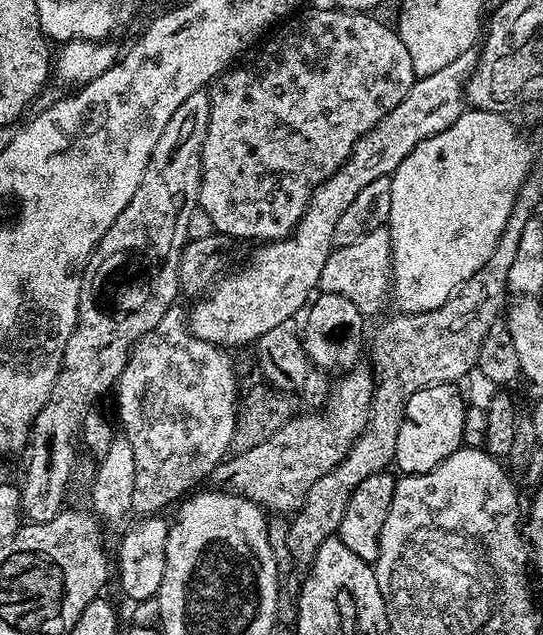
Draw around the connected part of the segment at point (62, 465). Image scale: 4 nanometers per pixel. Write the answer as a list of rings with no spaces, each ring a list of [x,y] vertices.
[[[203,90],[189,96],[180,110],[172,114],[168,126],[164,126],[164,134],[160,134],[160,142],[156,142],[156,150],[152,150],[144,178],[136,194],[132,194],[132,202],[124,206],[120,218],[116,218],[104,238],[100,238],[86,264],[78,299],[78,321],[66,343],[62,368],[56,374],[56,382],[52,382],[48,402],[44,402],[40,414],[34,419],[34,431],[28,445],[30,461],[26,464],[26,481],[21,482],[20,489],[22,515],[29,523],[52,522],[56,514],[63,512],[65,504],[62,503],[74,476],[74,443],[79,443],[84,418],[97,405],[94,403],[117,385],[138,341],[166,317],[167,310],[175,307],[177,300],[174,299],[180,296],[178,263],[191,235],[190,219],[199,211],[202,151],[208,134],[209,113],[210,94]]]

